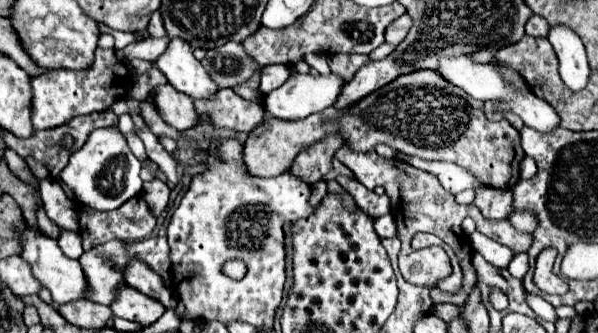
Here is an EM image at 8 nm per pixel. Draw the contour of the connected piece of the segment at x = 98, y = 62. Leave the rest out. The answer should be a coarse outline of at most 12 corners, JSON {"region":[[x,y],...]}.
{"region":[[115,49],[87,71],[31,79],[33,125],[55,129],[109,109],[133,73]]}

